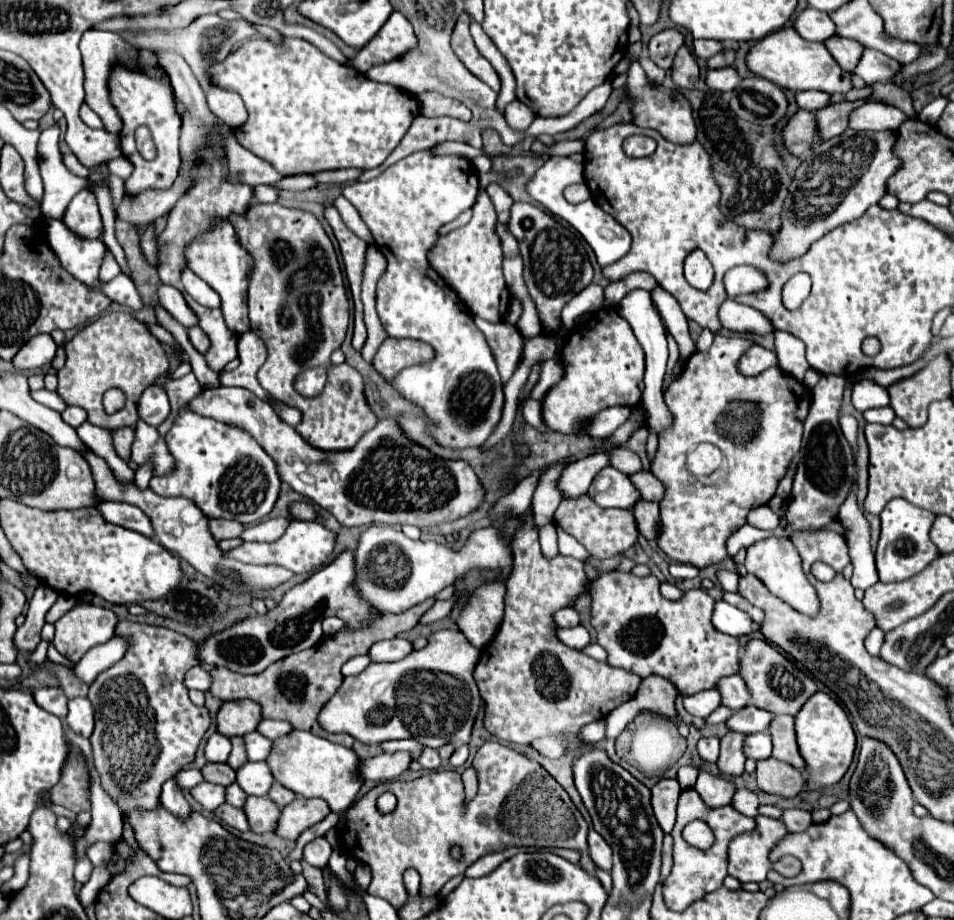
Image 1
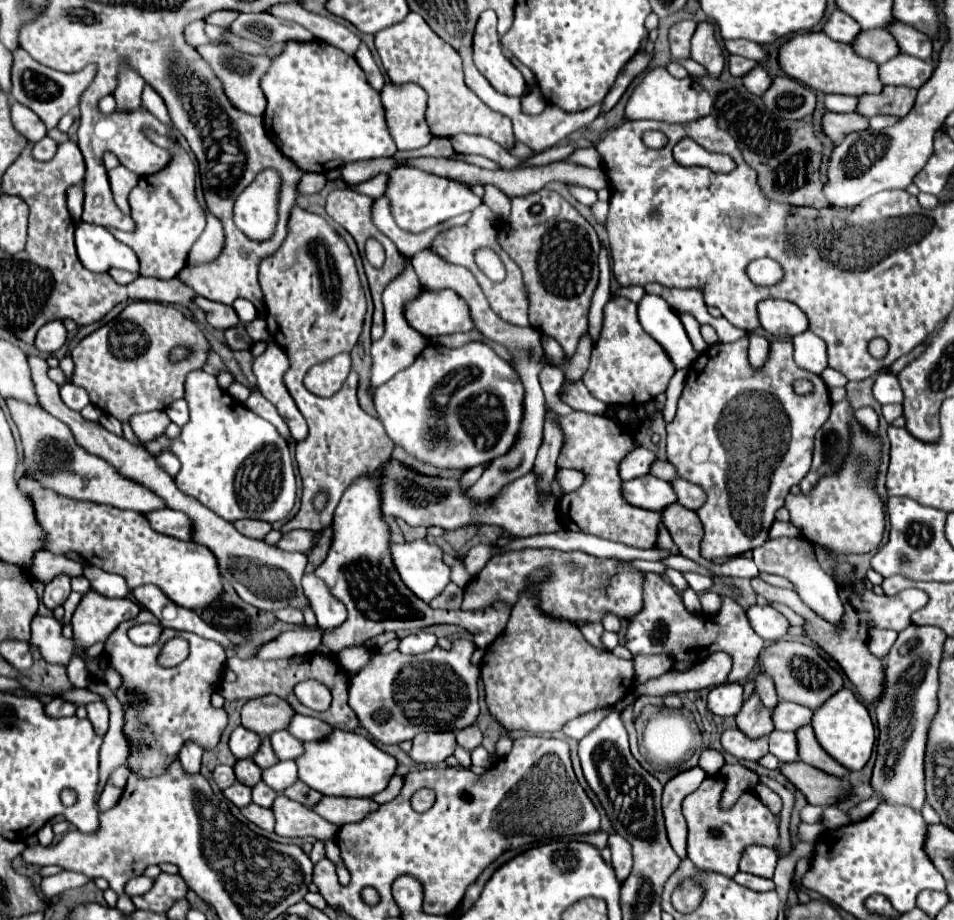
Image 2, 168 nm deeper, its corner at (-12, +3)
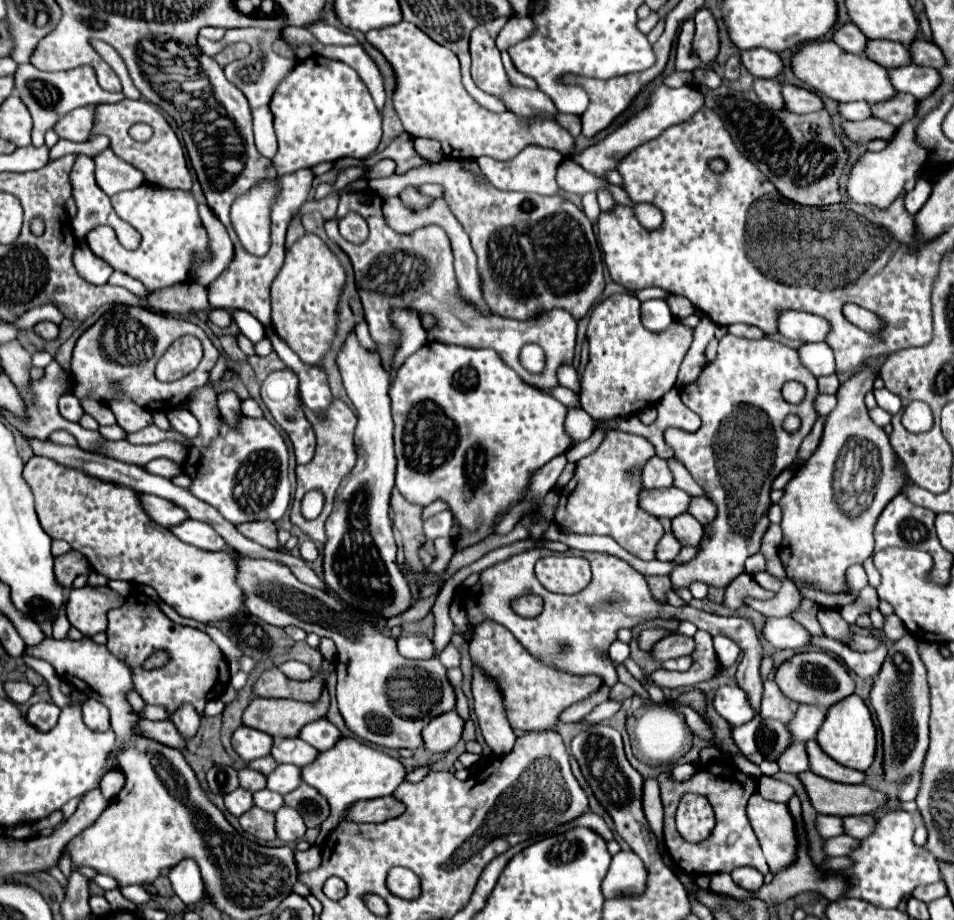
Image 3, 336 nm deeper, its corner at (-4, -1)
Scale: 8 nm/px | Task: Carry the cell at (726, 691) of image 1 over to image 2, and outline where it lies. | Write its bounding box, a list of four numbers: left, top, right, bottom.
[754,673,780,709]

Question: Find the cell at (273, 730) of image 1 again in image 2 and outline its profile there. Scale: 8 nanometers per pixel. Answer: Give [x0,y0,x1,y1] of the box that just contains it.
[288,715,332,741]

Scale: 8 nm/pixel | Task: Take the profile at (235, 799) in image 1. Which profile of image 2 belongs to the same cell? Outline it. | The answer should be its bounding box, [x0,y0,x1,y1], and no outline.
[252,781,276,807]

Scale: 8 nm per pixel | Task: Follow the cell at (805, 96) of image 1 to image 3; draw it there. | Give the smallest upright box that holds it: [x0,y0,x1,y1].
[838,101,872,121]

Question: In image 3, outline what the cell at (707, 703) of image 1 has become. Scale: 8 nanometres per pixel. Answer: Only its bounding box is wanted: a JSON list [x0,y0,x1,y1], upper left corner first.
[714,685,754,725]

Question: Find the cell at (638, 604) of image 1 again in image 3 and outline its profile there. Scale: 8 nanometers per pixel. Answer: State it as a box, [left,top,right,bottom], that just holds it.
[638,627,672,651]

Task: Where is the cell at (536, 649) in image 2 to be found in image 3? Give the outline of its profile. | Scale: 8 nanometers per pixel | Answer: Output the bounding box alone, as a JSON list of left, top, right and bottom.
[470,621,602,731]

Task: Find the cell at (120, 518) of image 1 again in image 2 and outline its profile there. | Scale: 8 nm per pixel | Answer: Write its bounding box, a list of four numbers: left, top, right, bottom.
[146,509,192,541]

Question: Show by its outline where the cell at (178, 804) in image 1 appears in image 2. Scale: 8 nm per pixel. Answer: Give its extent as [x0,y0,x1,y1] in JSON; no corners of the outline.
[178,741,202,773]

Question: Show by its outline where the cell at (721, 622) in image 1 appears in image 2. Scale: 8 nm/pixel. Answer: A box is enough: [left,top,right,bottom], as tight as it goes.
[746,605,790,641]

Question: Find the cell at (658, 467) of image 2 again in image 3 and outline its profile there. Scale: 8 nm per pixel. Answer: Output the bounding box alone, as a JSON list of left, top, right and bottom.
[668,459,704,495]

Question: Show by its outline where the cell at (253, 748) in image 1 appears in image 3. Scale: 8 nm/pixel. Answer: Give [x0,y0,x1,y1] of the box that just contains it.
[270,737,318,767]

